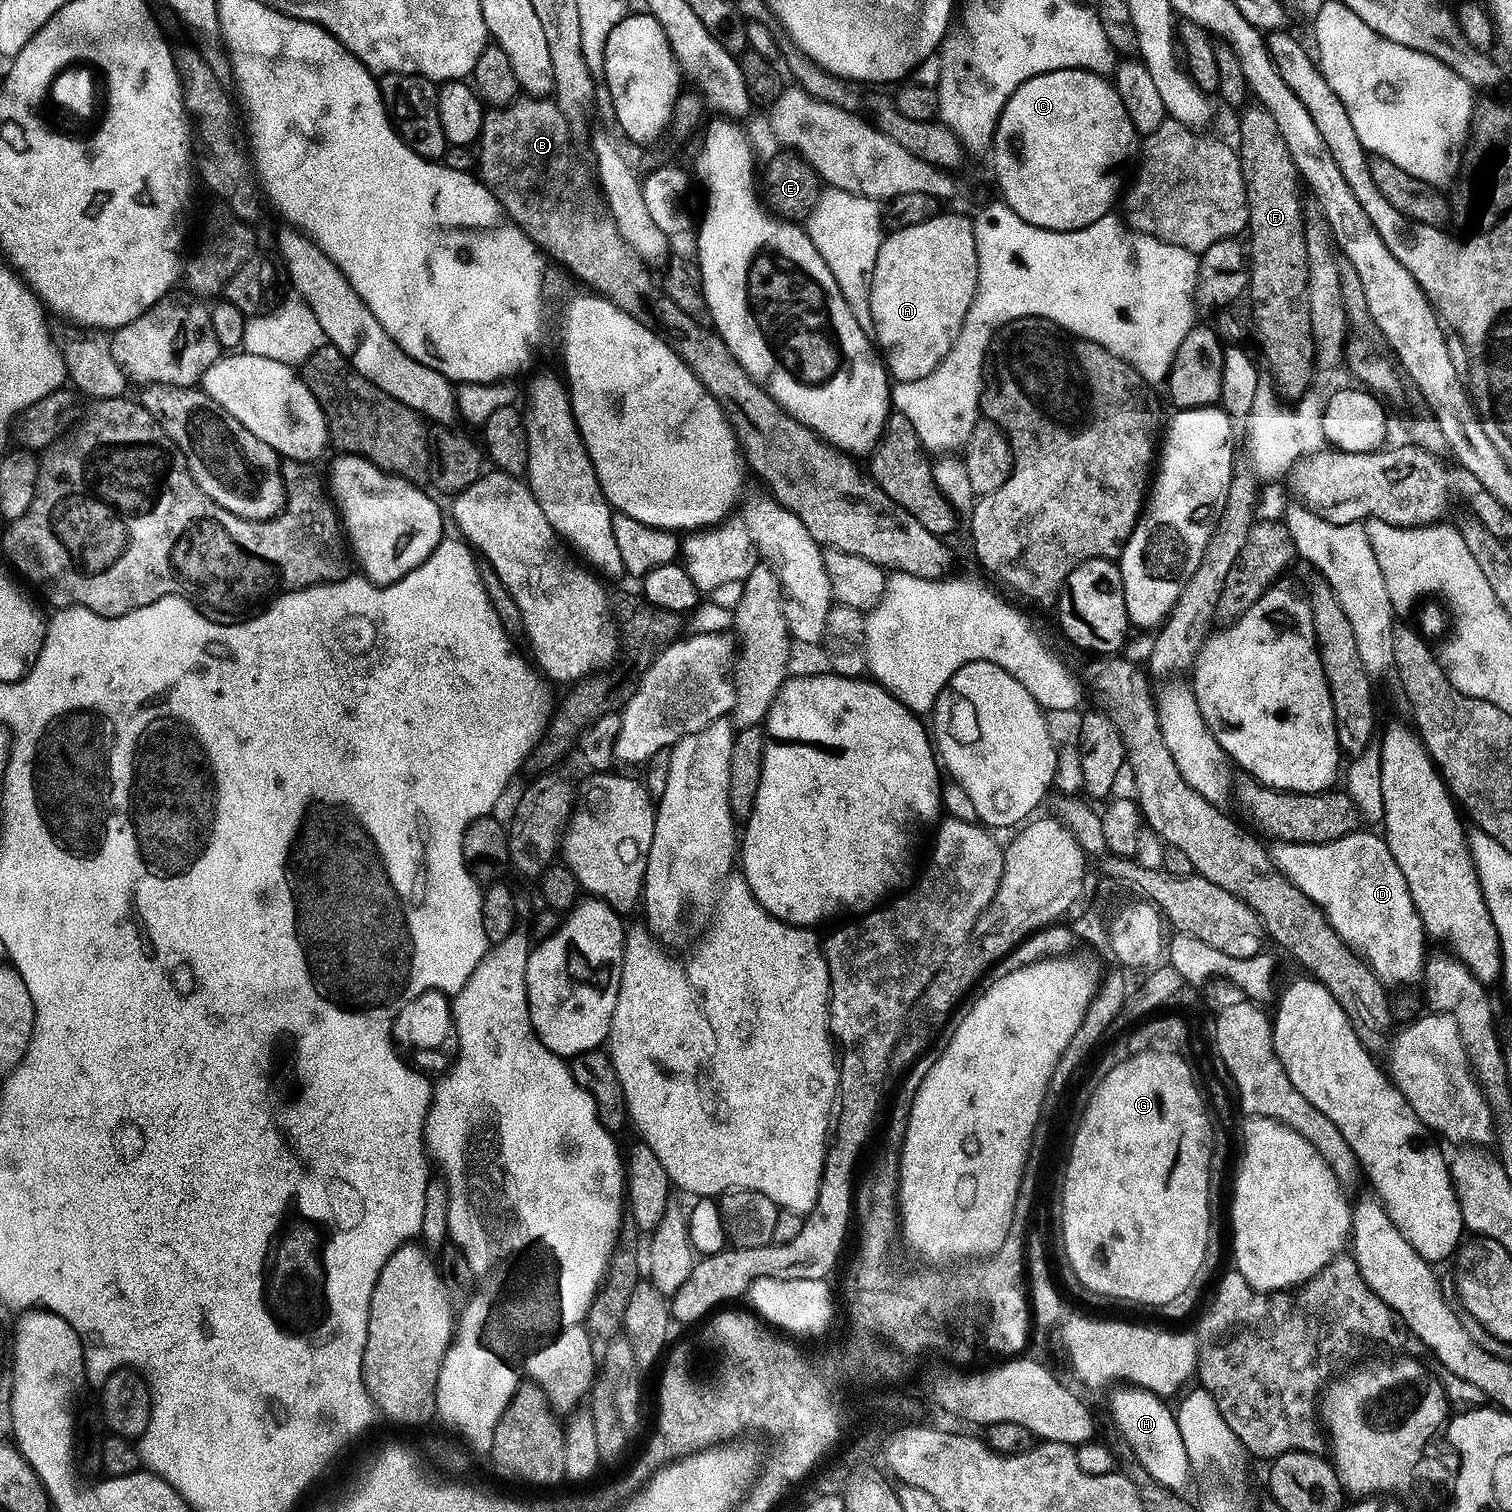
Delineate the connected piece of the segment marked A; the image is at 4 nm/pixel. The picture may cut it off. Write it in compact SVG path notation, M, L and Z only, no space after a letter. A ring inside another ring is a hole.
M944 210L939 216L918 222L918 226L889 231L880 244L870 286L870 328L873 328L875 343L893 381L928 376L934 366L953 351L952 343L954 338L958 338L958 330L962 330L962 322L966 318L966 310L970 310L978 282L978 254L972 226L973 221L969 217L967 220Z

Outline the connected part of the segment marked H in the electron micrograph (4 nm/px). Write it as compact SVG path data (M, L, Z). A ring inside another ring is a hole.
M1135 1386L1115 1387L1110 1398L1112 1418L1121 1434L1134 1452L1133 1459L1143 1466L1160 1485L1172 1492L1183 1493L1190 1482L1192 1459L1180 1435L1175 1411L1163 1397L1152 1391Z

